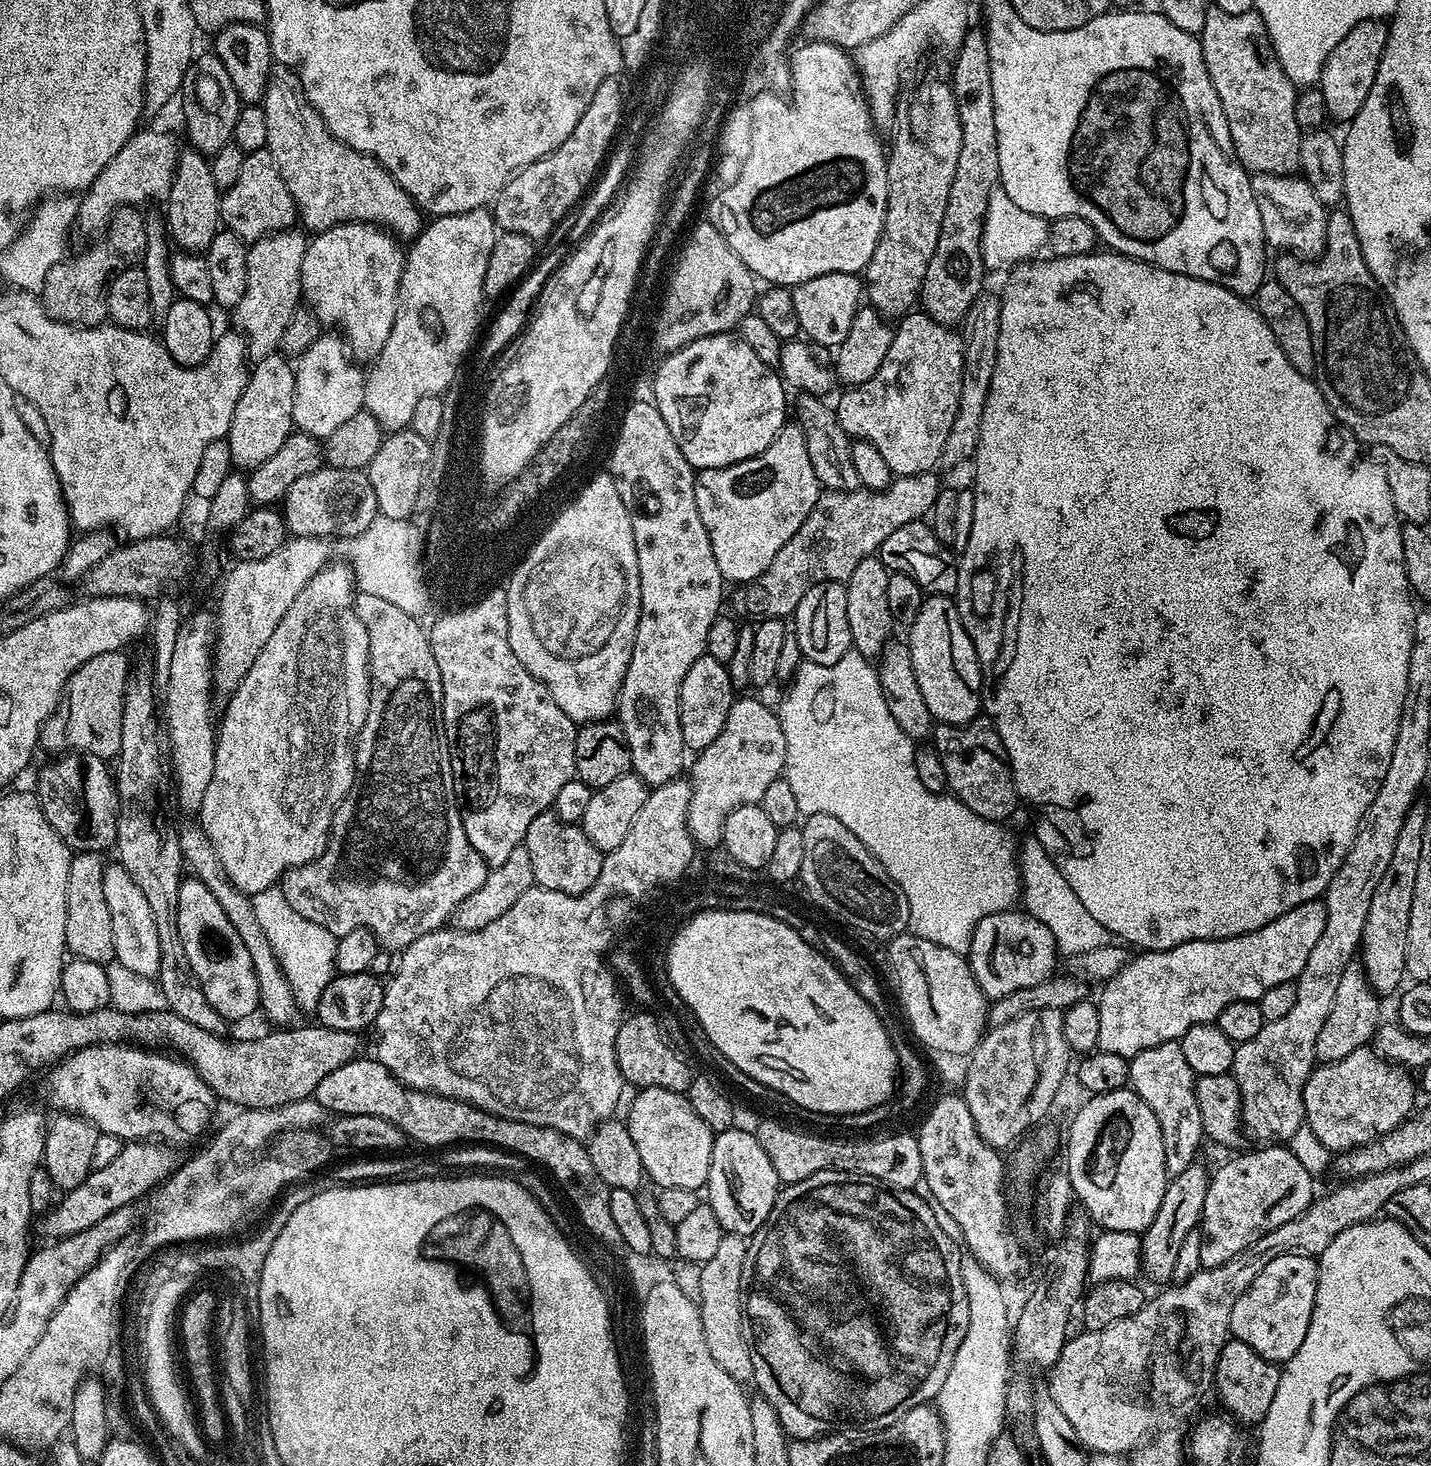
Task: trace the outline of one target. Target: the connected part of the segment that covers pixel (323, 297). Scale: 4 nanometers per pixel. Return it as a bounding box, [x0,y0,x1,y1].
[300,222,406,361]

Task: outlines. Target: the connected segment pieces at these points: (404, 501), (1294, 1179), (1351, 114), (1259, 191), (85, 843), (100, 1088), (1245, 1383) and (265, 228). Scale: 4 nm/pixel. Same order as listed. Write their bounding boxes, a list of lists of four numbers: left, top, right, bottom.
[[367,428,430,520],[1198,1146,1314,1269],[1319,20,1388,122],[1252,173,1329,258],[35,750,120,853],[48,1042,218,1146],[1214,1338,1280,1426],[220,147,297,242]]

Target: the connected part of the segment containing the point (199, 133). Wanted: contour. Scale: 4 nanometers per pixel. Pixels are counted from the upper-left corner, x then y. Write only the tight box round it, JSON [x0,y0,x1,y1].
[179,50,242,158]

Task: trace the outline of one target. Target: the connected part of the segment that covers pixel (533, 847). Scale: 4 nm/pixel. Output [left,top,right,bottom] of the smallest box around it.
[523,810,605,896]

